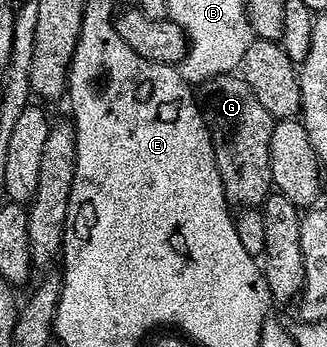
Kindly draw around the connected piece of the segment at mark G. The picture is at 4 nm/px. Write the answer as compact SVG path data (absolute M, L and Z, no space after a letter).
M242 75L214 76L198 85L197 99L203 110L203 118L211 132L213 154L217 170L221 174L228 205L253 208L262 205L271 195L271 167L269 166L269 142L273 138L277 120L257 102L257 94L249 90Z

